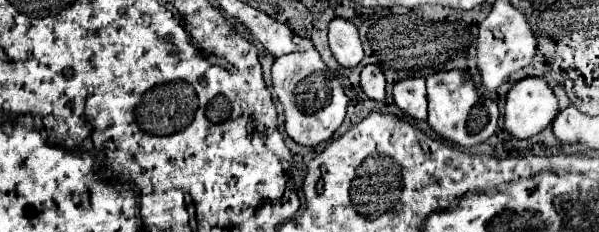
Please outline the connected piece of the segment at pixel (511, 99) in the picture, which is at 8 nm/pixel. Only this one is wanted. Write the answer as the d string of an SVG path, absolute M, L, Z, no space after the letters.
M526 77L506 95L504 127L516 139L540 133L558 115L558 101L544 79Z

